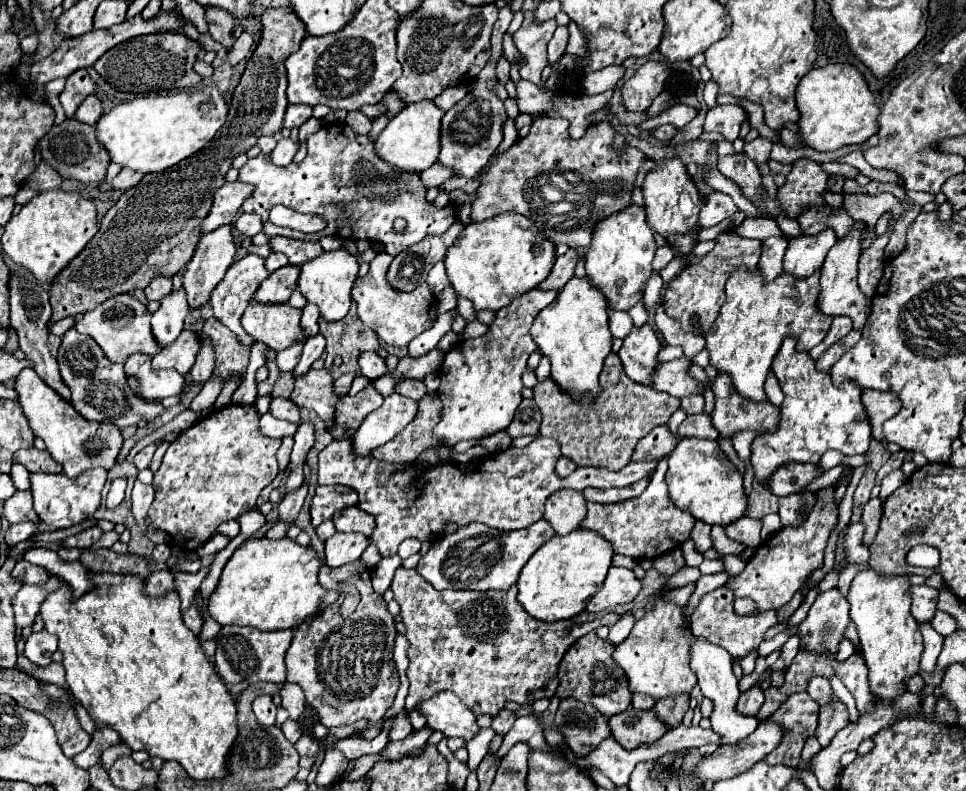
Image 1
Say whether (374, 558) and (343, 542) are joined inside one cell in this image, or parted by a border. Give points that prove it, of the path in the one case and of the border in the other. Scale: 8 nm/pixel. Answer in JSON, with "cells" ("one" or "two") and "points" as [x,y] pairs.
{"cells":"two","points":[[360,559],[361,555],[363,554],[363,551],[367,549],[370,543]]}

